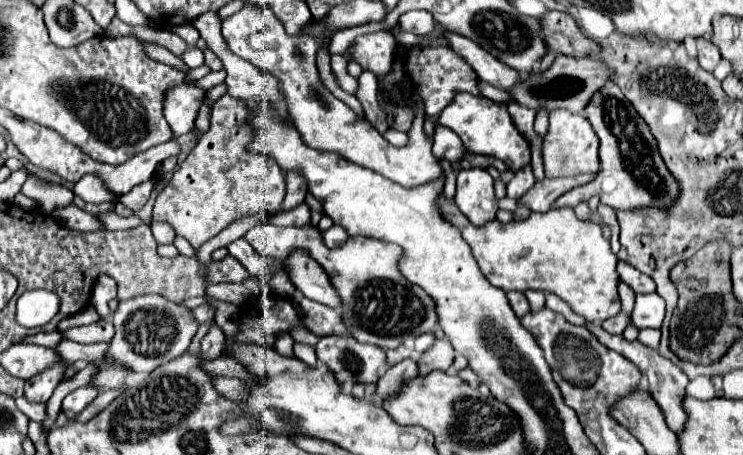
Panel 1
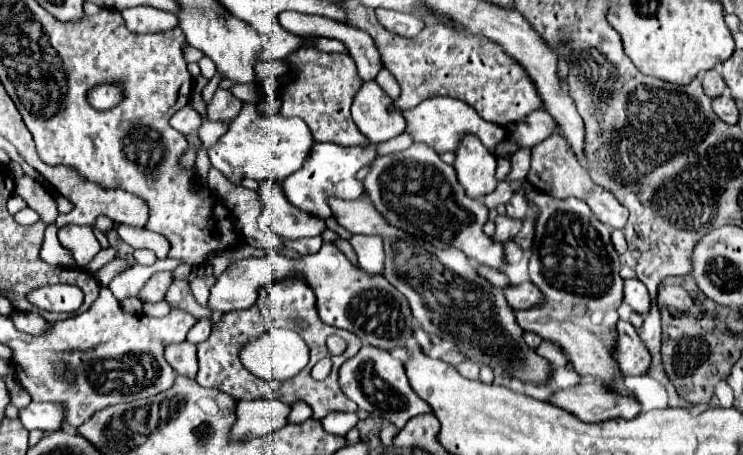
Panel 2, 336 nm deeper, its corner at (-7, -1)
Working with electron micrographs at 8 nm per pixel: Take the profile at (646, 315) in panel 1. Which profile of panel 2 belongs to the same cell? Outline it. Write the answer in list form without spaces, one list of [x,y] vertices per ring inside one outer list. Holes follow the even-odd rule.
[[[640,280],[624,282],[624,300],[632,306],[634,312],[646,316],[650,312],[650,294]]]

